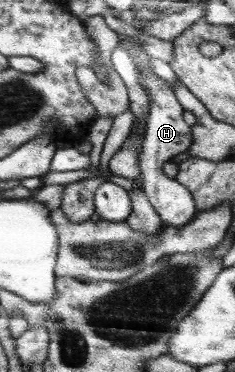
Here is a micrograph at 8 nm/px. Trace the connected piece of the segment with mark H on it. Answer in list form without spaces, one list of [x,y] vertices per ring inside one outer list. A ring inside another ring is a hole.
[[[130,36],[121,38],[122,47],[129,51],[129,56],[135,60],[141,72],[141,82],[148,88],[150,113],[146,118],[146,129],[142,140],[142,149],[139,155],[139,166],[142,176],[142,190],[147,196],[148,202],[157,211],[157,214],[165,222],[165,225],[180,227],[191,222],[198,213],[195,200],[188,188],[182,186],[174,178],[169,178],[163,172],[164,164],[176,154],[185,152],[193,142],[191,127],[184,121],[184,108],[176,99],[173,89],[162,78],[151,72],[149,67],[149,55],[142,46]]]

